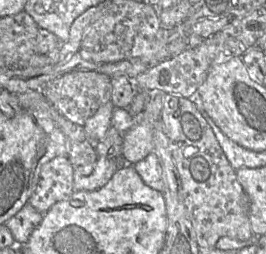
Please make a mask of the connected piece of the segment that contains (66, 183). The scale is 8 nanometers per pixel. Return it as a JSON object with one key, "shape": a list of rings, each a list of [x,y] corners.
{"shape":[[[57,156],[44,164],[38,183],[28,200],[38,212],[46,213],[55,203],[72,195],[74,169],[67,156]]]}

